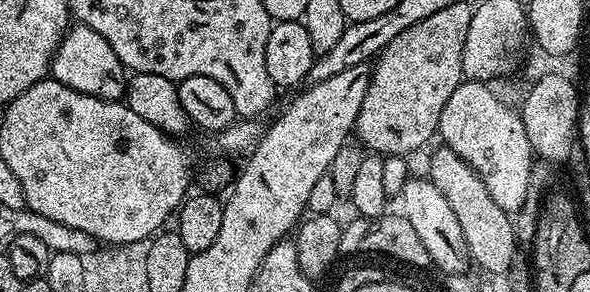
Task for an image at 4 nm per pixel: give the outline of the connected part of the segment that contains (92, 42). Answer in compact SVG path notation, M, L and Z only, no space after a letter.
M82 22L69 26L64 40L58 45L55 57L52 58L50 75L62 85L90 97L120 101L126 95L126 69L122 61L118 61L118 53L110 49L106 37L94 33L94 29Z

